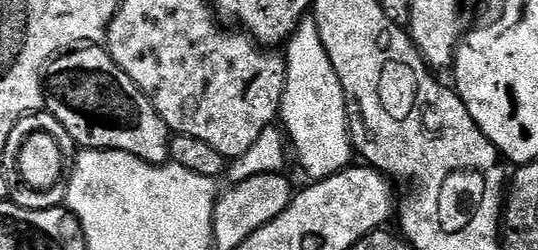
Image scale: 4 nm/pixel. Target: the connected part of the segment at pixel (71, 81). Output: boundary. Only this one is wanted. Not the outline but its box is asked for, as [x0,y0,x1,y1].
[44,44,172,166]

